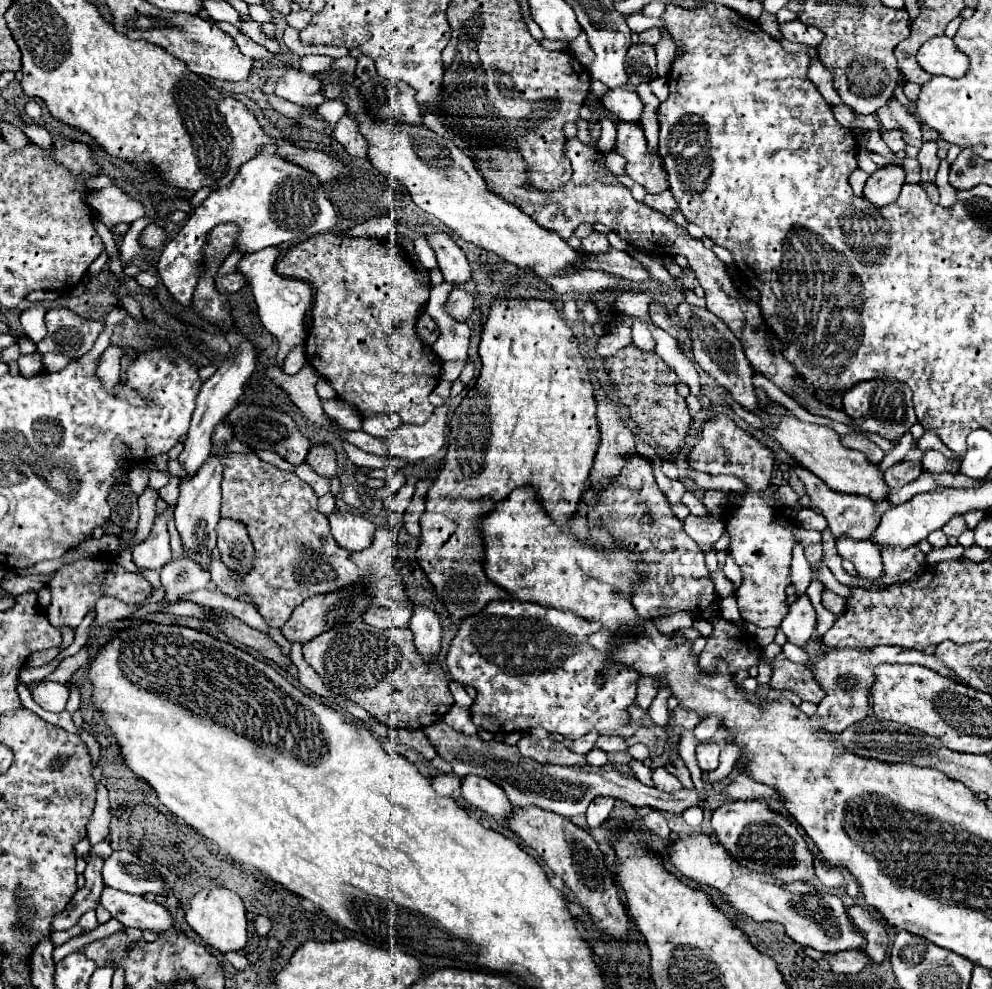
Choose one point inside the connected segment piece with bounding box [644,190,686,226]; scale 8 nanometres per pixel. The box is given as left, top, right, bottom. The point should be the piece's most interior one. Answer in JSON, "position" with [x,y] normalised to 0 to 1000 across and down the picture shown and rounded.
{"position":[669,205]}

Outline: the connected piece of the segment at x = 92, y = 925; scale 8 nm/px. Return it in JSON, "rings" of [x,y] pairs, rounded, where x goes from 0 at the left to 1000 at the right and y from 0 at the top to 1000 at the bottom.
{"rings":[[[89,920],[89,922],[87,922],[83,928],[81,928],[79,936],[83,936],[83,938],[85,938],[85,942],[93,942],[93,940],[97,940],[97,938],[99,938],[97,922],[95,922],[95,920]]]}

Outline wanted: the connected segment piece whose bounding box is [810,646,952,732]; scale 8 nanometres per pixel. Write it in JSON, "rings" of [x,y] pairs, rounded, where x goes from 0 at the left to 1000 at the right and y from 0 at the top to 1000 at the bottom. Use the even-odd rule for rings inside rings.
{"rings":[[[881,653],[881,655],[871,655],[871,657],[855,657],[855,655],[839,655],[835,659],[825,659],[823,663],[817,663],[817,673],[823,690],[829,694],[833,700],[831,708],[825,712],[825,724],[831,730],[833,740],[849,740],[855,734],[867,730],[871,724],[877,722],[877,702],[879,702],[879,688],[881,675],[889,669],[911,669],[911,671],[927,671],[933,673],[950,684],[958,684],[954,673],[946,669],[942,663],[931,663],[925,657],[915,657],[915,655],[905,655],[905,653]]]}

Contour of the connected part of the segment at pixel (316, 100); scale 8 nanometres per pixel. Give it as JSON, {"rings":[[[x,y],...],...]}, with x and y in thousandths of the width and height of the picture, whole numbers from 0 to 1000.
{"rings":[[[290,69],[280,81],[276,95],[300,107],[323,107],[329,101],[327,95],[323,95],[321,75],[313,75],[302,69]]]}

